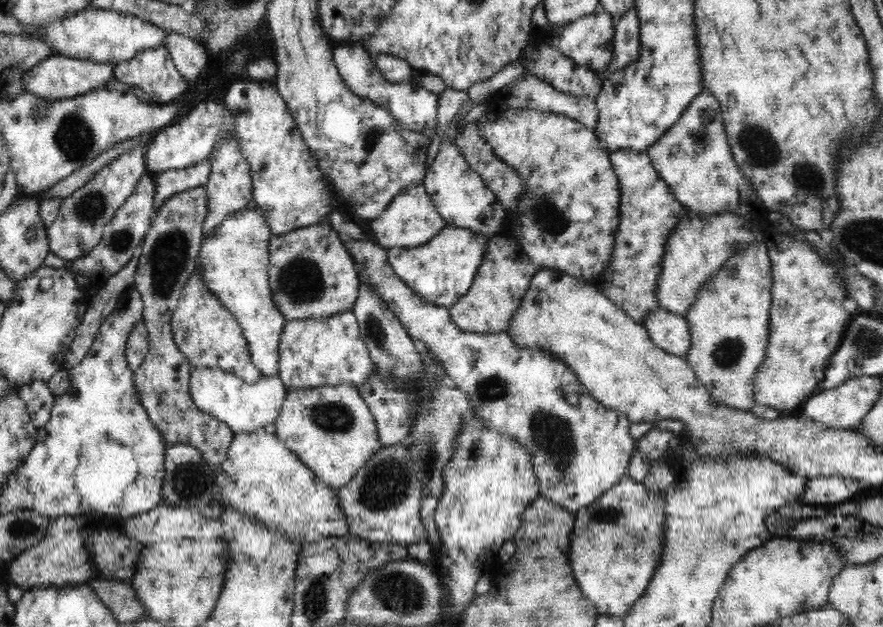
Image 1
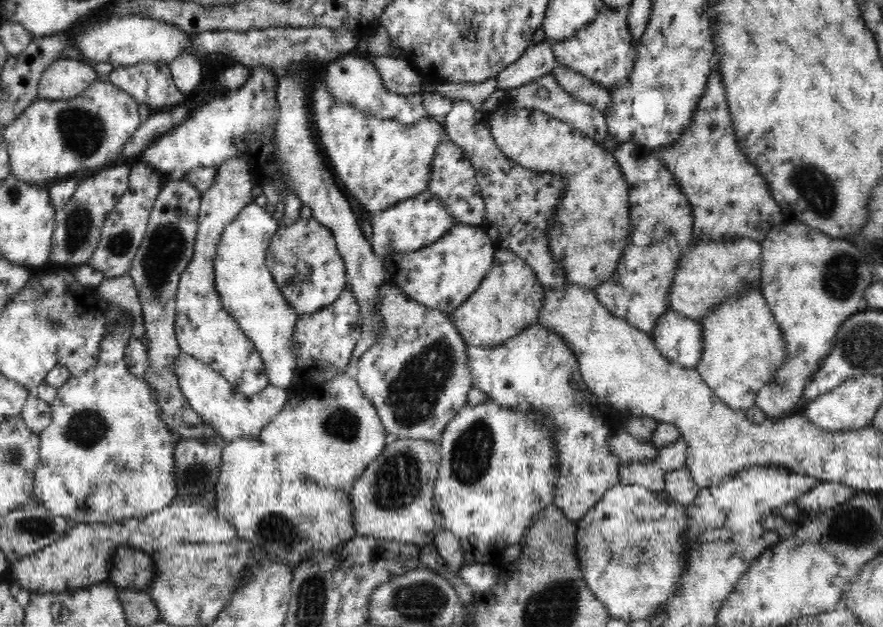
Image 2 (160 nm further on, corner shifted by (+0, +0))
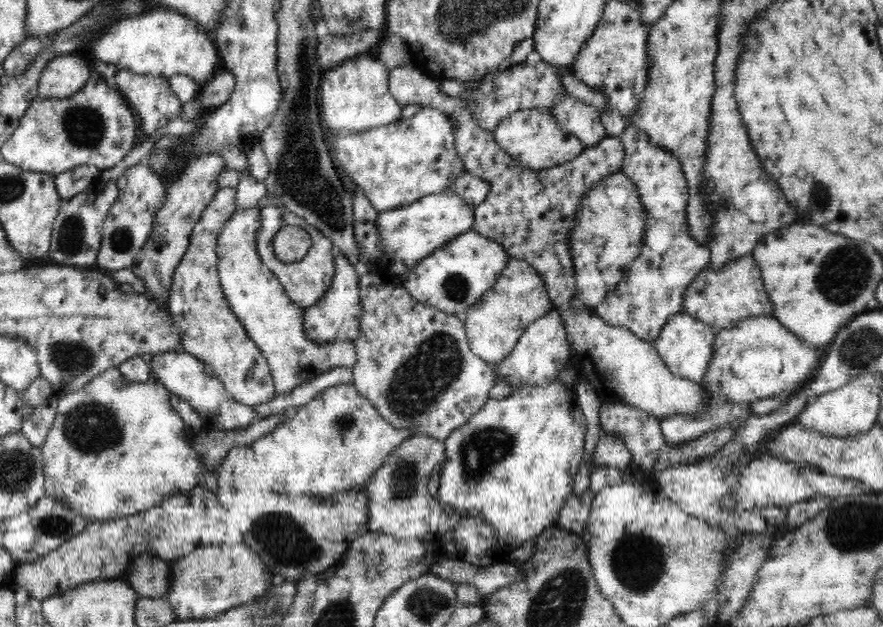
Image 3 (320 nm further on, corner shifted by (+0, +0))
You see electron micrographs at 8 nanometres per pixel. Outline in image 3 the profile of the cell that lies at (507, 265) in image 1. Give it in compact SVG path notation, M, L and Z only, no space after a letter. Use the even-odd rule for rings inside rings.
M511 258L495 287L483 296L482 302L470 308L464 321L471 351L486 364L502 364L516 347L530 322L541 319L554 308L540 273L525 260Z

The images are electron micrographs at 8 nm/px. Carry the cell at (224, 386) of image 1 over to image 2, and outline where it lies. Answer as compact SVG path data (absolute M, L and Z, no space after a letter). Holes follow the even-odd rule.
M182 352L175 360L174 375L186 402L200 415L202 422L210 425L226 442L242 437L262 436L263 428L281 412L288 398L288 390L278 389L270 384L259 395L248 398L236 391L236 387L230 385L222 374L215 372L198 358Z

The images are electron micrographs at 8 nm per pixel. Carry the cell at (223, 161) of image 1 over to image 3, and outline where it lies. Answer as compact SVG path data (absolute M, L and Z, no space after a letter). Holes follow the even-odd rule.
M220 189L194 225L190 244L182 260L179 260L178 266L174 268L167 306L178 331L182 333L183 350L212 368L214 375L224 384L230 398L238 404L251 407L266 404L277 392L266 357L232 313L221 287L217 269L216 240L222 224L236 211L234 204L236 189Z

